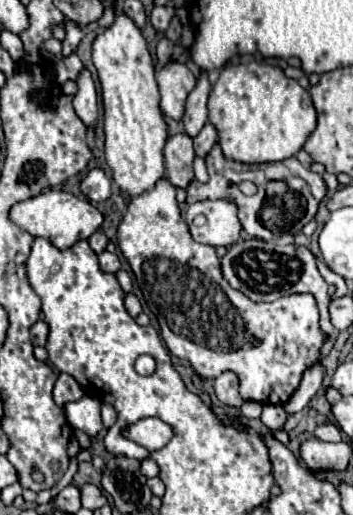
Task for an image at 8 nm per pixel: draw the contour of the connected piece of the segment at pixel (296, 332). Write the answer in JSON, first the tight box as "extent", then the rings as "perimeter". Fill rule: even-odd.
{"extent":[117,179,325,405],"perimeter":[[[161,179],[151,191],[131,199],[117,237],[119,249],[135,273],[147,305],[159,319],[161,337],[171,355],[189,361],[201,377],[219,377],[223,371],[235,371],[241,379],[239,387],[245,401],[283,405],[299,387],[303,371],[321,359],[325,333],[319,327],[315,297],[309,293],[295,293],[271,303],[255,303],[241,291],[229,287],[227,279],[221,275],[221,263],[215,249],[193,241],[187,223],[181,219],[181,211],[175,201],[175,187],[167,179]],[[193,257],[195,265],[187,265]]]}

